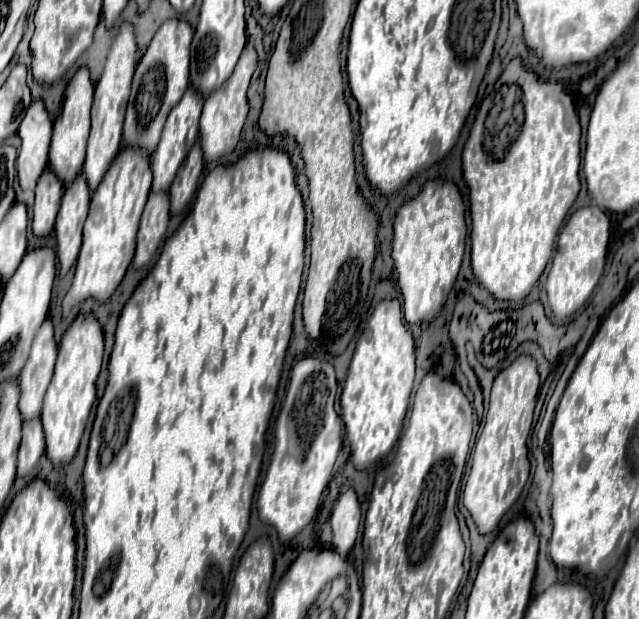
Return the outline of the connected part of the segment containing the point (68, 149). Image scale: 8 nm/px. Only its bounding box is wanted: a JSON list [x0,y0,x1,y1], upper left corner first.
[49,67,93,185]

